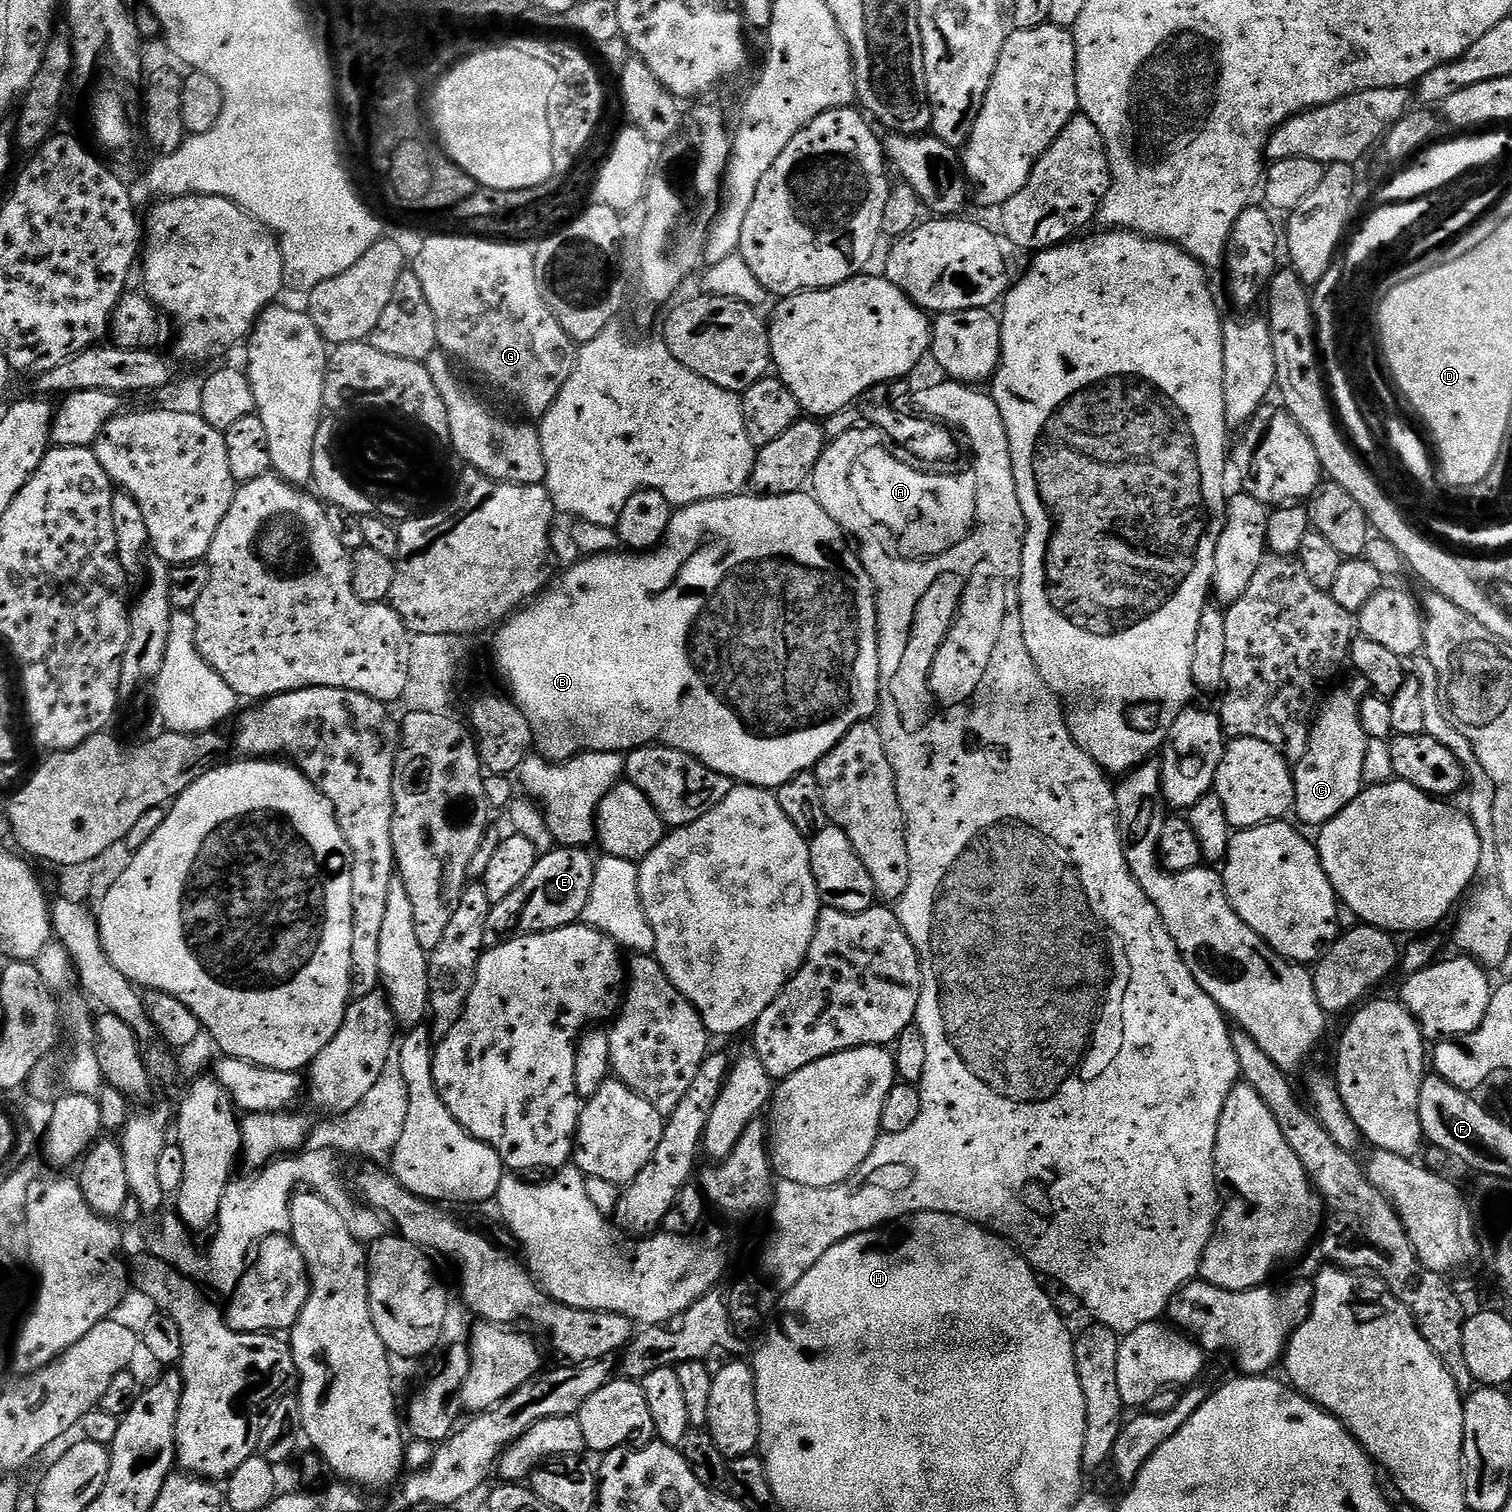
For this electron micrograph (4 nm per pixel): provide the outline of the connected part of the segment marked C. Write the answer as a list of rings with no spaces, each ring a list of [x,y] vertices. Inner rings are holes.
[[[1353,675],[1351,679],[1345,688],[1340,688],[1337,692],[1329,691],[1319,705],[1312,721],[1312,731],[1308,734],[1306,758],[1302,758],[1294,766],[1294,816],[1301,820],[1301,825],[1323,826],[1346,806],[1350,806],[1350,802],[1354,802],[1356,795],[1365,787],[1364,763],[1368,760],[1370,741],[1362,730],[1360,704],[1369,695],[1370,689],[1366,678]]]

